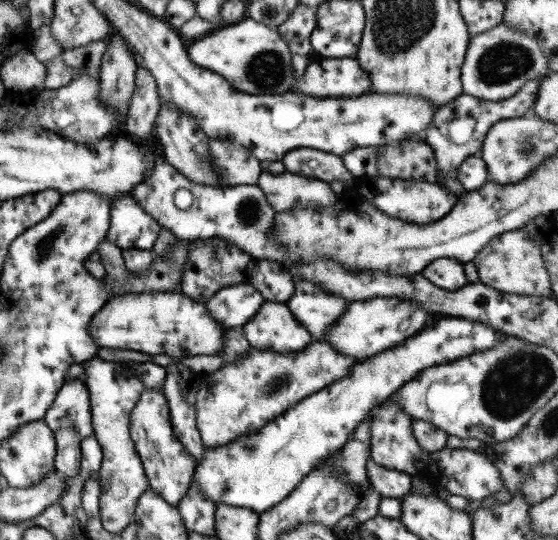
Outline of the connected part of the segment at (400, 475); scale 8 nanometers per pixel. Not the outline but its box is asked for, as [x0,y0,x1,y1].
[366,455,416,500]

